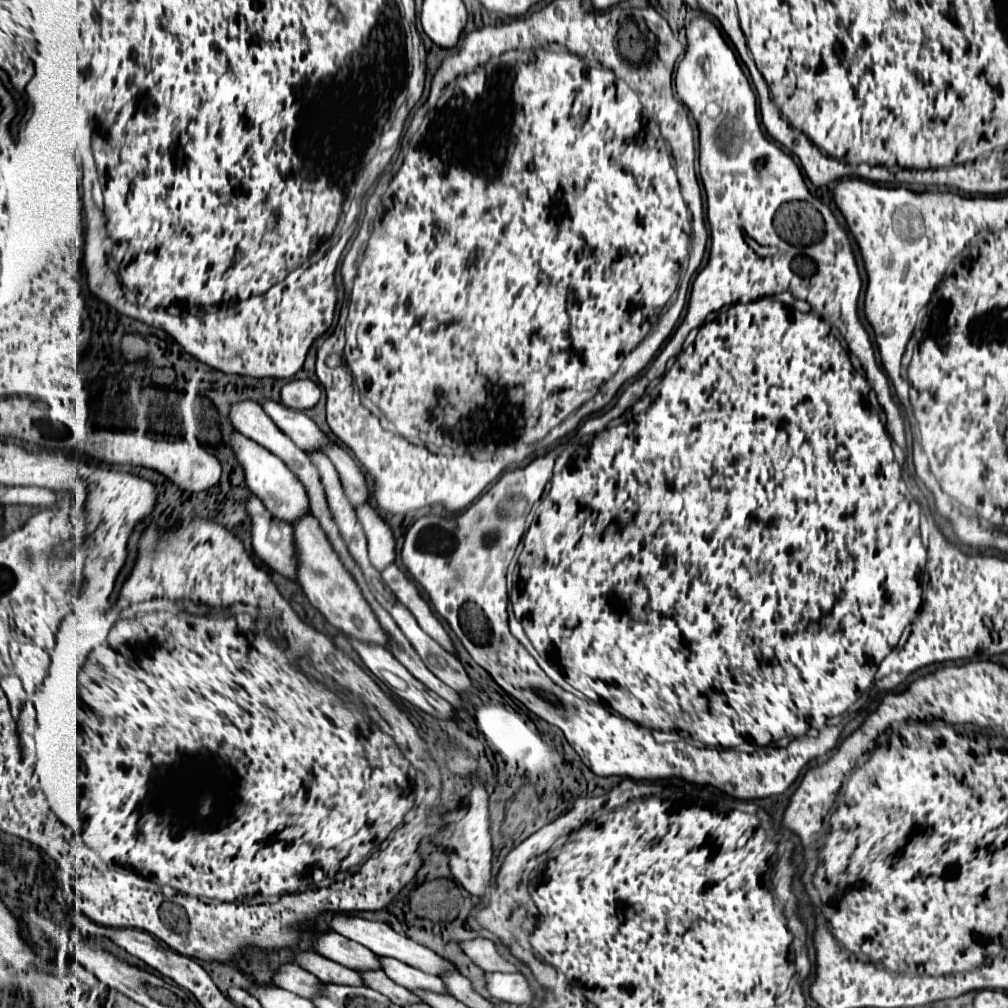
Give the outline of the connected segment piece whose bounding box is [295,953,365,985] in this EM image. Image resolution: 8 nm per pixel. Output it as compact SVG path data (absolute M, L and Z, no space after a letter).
M295 953L295 961L299 967L317 975L323 983L335 983L335 985L363 985L365 983L359 971L343 967L315 953Z

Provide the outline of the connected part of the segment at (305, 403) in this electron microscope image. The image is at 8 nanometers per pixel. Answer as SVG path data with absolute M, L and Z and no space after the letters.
M291 379L291 381L285 381L281 389L281 399L291 409L307 411L319 403L321 389L311 379Z

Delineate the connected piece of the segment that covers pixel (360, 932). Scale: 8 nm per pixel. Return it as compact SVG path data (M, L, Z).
M333 915L333 921L331 921L331 929L345 935L347 939L353 939L353 941L359 941L361 945L369 947L373 953L377 955L385 955L385 957L395 957L415 969L421 969L425 973L431 973L431 975L445 975L445 973L459 973L457 965L451 963L449 959L437 955L433 949L425 947L425 945L419 945L417 941L393 931L387 923L379 923L379 921L367 921L367 919L361 919L361 917L351 917L351 915Z

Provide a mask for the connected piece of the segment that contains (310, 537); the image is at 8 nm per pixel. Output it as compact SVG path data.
M303 517L295 521L293 525L295 541L301 551L301 569L299 569L299 585L303 587L307 599L315 609L319 609L331 625L335 625L345 635L363 641L363 643L375 643L381 647L389 647L389 633L381 627L375 611L365 601L355 577L343 567L339 555L335 553L333 545L329 543L325 531L321 529L319 521L315 517Z

